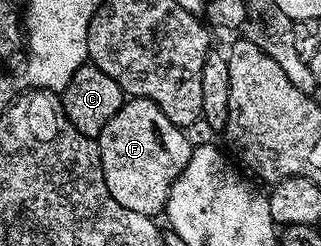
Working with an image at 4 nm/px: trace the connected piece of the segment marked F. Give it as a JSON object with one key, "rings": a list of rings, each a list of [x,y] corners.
{"rings":[[[128,98],[118,114],[106,122],[98,143],[106,190],[114,194],[114,202],[134,210],[134,214],[159,217],[159,212],[161,215],[168,207],[172,184],[192,157],[193,146],[187,141],[185,129],[170,122],[154,102]]]}

